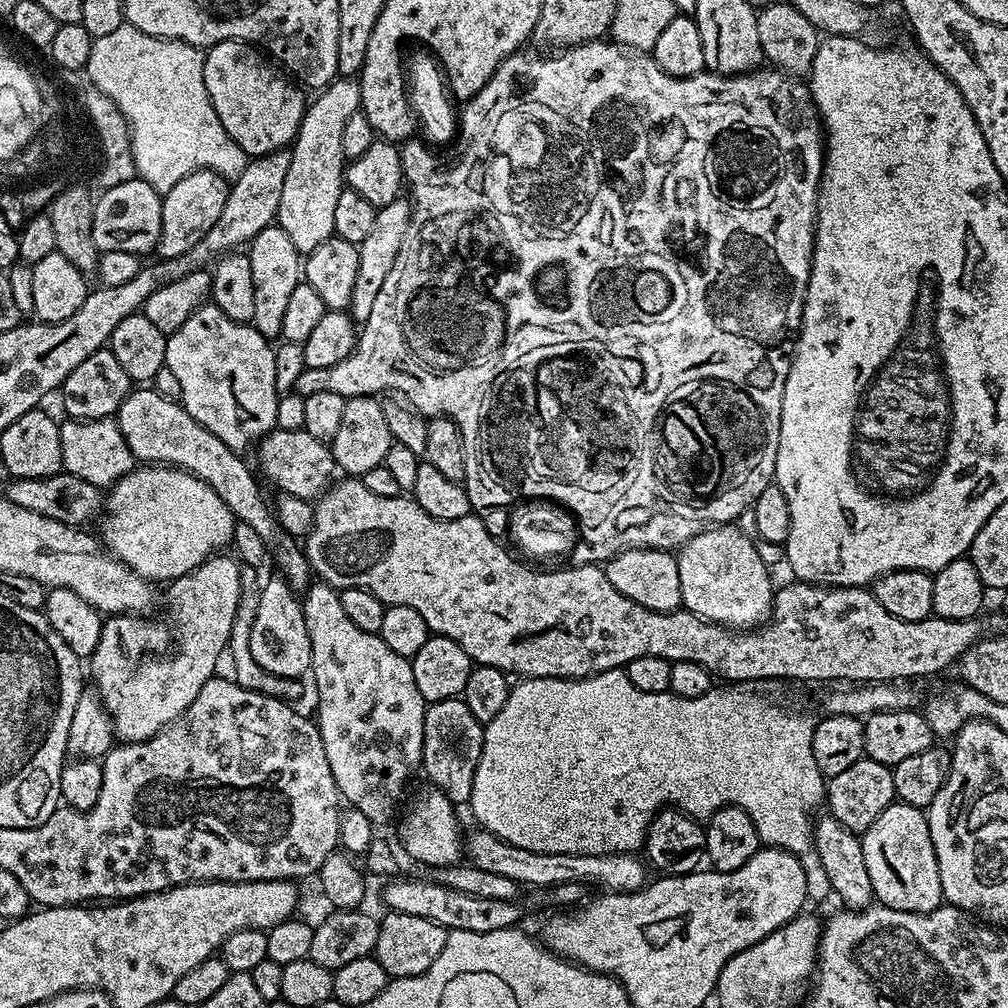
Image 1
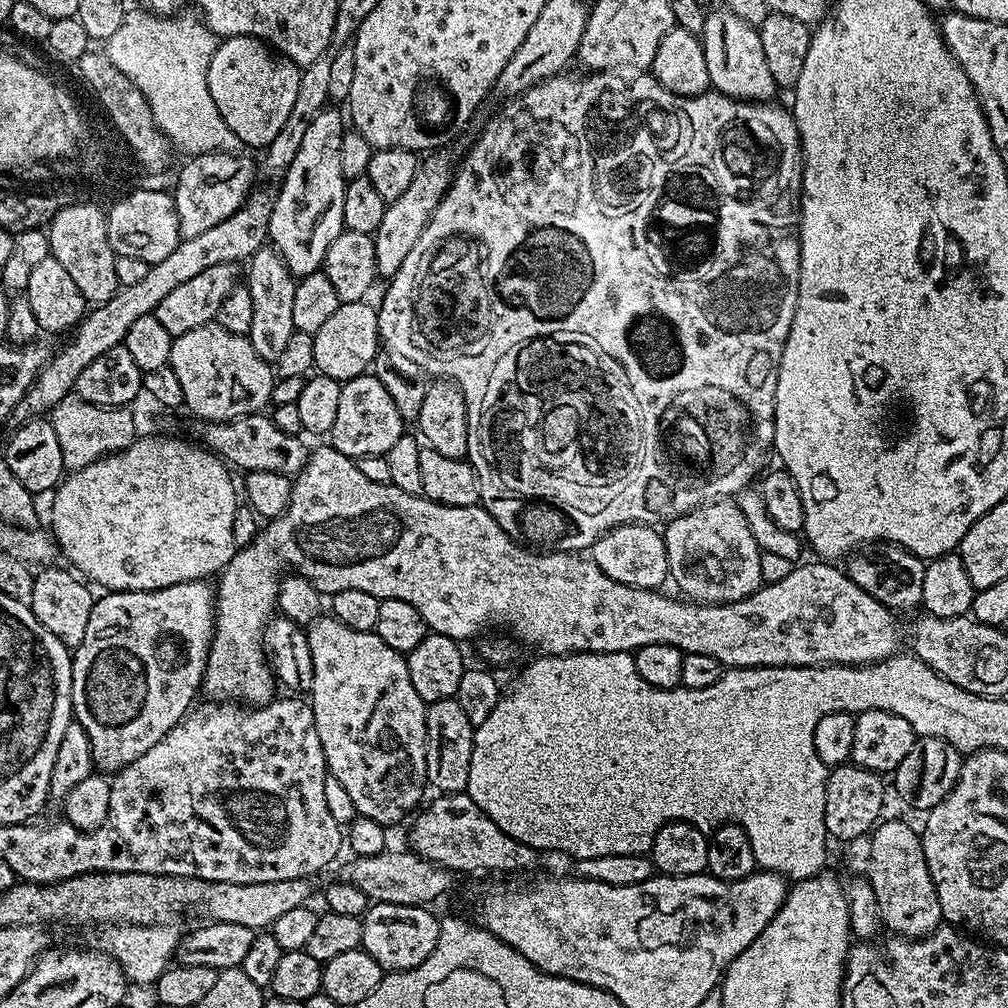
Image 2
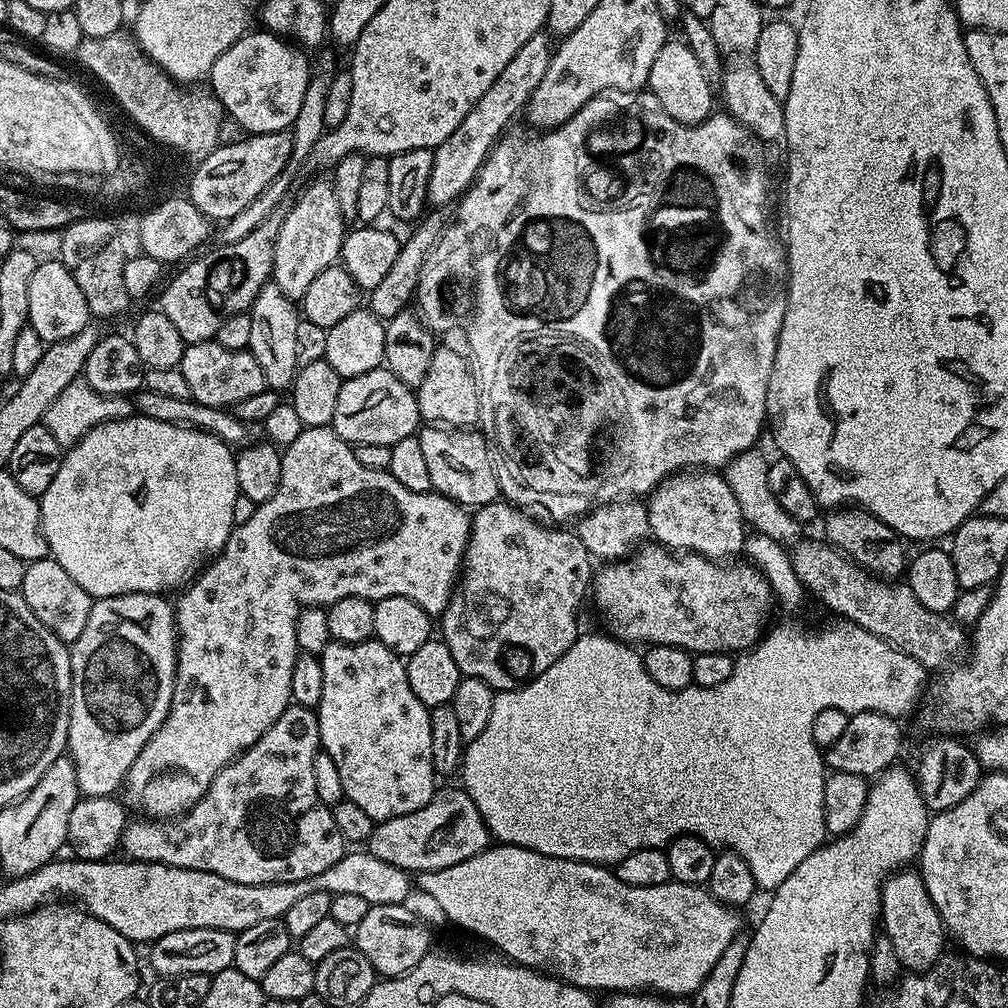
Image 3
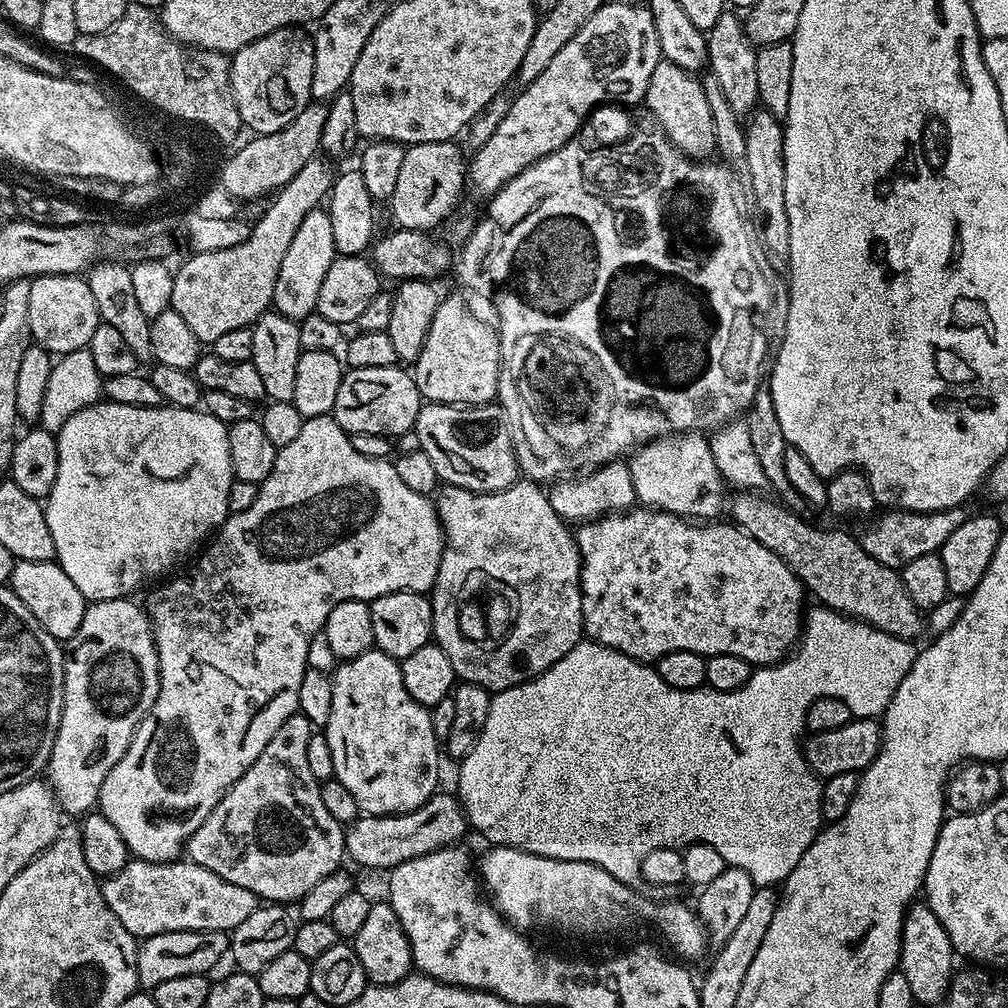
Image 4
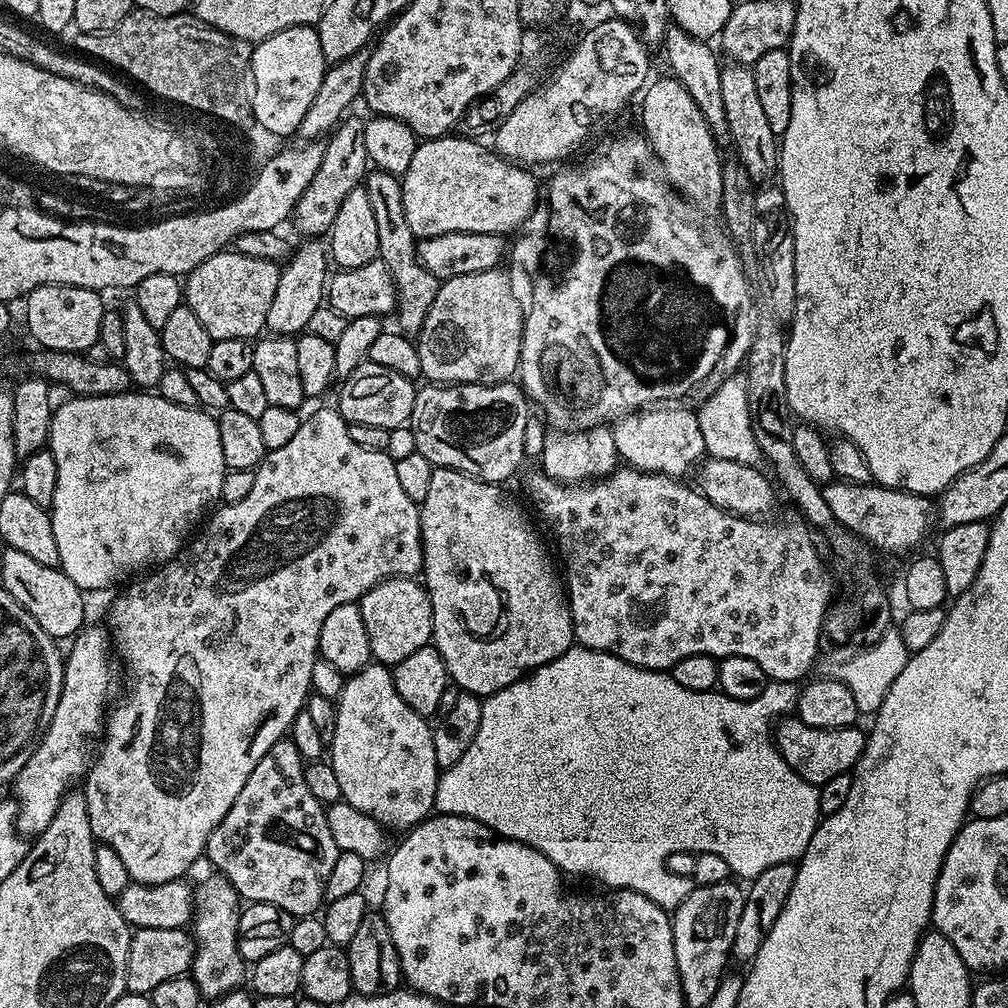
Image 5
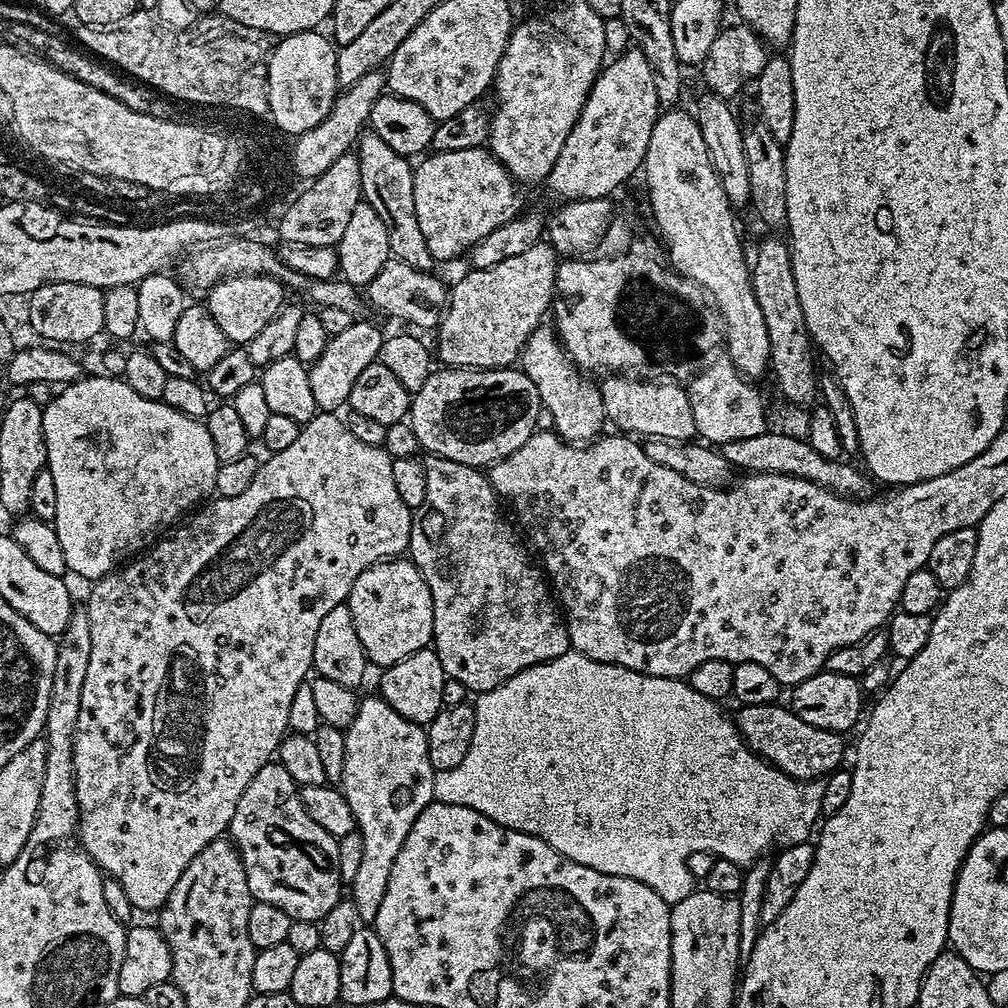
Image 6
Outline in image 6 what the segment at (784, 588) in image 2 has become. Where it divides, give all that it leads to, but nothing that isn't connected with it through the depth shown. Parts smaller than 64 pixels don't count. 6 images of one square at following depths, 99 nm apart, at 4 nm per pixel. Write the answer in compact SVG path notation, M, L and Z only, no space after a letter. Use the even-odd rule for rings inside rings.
M317 411L316 416L310 418L310 422L306 422L301 427L298 439L287 450L271 453L267 459L268 461L265 459L261 463L258 474L254 474L254 482L250 482L249 488L244 493L236 495L235 498L222 496L209 499L191 517L193 520L189 524L181 523L179 526L173 527L167 534L161 535L143 554L129 559L123 566L117 567L108 575L95 581L91 585L92 593L89 594L88 601L86 601L88 617L90 618L90 666L86 670L86 682L82 682L82 706L78 710L76 737L74 738L76 801L80 807L78 840L84 851L95 860L101 873L107 874L111 879L118 881L122 886L122 890L126 890L126 898L130 898L133 909L139 911L141 908L144 912L153 911L152 913L155 913L164 907L165 902L170 898L170 890L174 890L178 878L182 878L182 870L186 870L186 866L190 866L193 858L206 845L221 839L228 832L228 824L234 818L238 798L242 798L242 790L246 790L246 786L250 786L250 778L254 778L254 774L258 774L258 770L262 770L262 766L269 764L273 757L277 755L280 741L284 739L289 731L288 719L290 718L290 706L294 694L297 693L298 686L304 683L306 677L313 671L314 638L318 638L318 625L322 623L322 618L326 618L326 614L330 614L330 610L334 610L334 606L347 601L350 590L354 586L354 578L358 578L358 574L362 574L362 570L366 570L371 564L378 563L379 560L403 557L408 550L410 526L412 525L414 512L413 509L406 506L406 502L402 502L402 498L398 498L398 490L394 487L394 477L392 475L393 457L389 456L383 448L366 446L366 442L354 438L354 434L350 434L350 430L344 425L343 419L336 412Z

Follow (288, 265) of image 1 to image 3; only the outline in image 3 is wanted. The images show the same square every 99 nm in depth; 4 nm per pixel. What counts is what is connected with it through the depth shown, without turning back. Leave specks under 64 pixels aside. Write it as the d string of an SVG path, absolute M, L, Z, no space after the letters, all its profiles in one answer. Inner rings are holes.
M266 283L254 298L248 312L250 318L250 342L247 351L262 366L262 378L265 385L277 390L291 389L298 371L297 331L298 322L302 319L297 301L286 298L282 290L274 283Z

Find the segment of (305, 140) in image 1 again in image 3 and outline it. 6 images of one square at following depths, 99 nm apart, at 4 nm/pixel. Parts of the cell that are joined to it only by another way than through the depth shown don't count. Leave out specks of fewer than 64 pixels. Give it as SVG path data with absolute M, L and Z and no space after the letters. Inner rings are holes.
M327 179L316 180L304 188L304 193L292 204L288 214L284 214L280 223L280 230L274 246L274 266L272 267L271 283L274 283L286 294L286 298L297 302L303 301L306 290L322 274L322 270L333 267L340 260L340 251L344 245L346 235L346 217L338 206L338 198L334 194L331 183Z

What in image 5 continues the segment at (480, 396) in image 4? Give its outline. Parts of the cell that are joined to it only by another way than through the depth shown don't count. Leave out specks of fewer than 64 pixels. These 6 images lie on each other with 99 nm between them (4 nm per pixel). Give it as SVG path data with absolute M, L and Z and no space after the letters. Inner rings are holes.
M491 268L478 274L462 274L458 278L450 278L441 283L438 294L434 294L434 302L430 302L430 310L426 314L426 322L422 322L418 335L414 340L418 350L418 362L420 363L420 376L425 381L433 384L503 384L511 381L516 372L516 367L522 364L522 349L526 344L526 316L520 312L520 304L516 301L516 296L512 293L512 284L508 281L508 276L500 268Z

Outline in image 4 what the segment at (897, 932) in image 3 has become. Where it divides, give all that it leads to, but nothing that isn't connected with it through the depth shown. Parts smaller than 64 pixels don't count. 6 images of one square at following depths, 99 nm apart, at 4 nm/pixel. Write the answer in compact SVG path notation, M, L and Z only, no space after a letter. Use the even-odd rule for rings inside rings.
M913 903L904 914L898 971L906 974L906 982L910 982L910 994L914 994L917 1005L939 1005L948 995L948 986L954 975L952 960L954 961L954 953L950 934L946 934L942 922L938 922L938 914L934 914L927 903Z

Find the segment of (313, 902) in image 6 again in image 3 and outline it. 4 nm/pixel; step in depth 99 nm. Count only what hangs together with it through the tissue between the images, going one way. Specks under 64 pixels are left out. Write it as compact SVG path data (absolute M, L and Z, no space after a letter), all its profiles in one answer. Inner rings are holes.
M292 704L280 715L278 722L274 722L270 726L270 730L266 730L266 734L262 734L262 738L258 738L258 742L254 742L254 746L250 746L247 750L241 752L235 760L229 762L217 774L214 782L210 782L210 790L206 790L206 794L189 812L185 812L183 816L165 820L160 818L133 819L128 827L124 829L124 838L122 841L123 855L128 860L141 860L142 862L150 862L151 864L169 864L170 866L185 868L186 870L202 870L210 874L218 874L222 878L230 878L230 882L242 882L243 884L285 884L286 882L298 882L299 880L314 878L318 874L322 874L322 870L330 870L330 866L334 866L334 862L338 862L338 858L344 856L346 842L334 822L331 807L324 804L321 798L318 798L317 787L314 784L314 760L315 756L321 750L319 715L311 708L303 708L300 704Z

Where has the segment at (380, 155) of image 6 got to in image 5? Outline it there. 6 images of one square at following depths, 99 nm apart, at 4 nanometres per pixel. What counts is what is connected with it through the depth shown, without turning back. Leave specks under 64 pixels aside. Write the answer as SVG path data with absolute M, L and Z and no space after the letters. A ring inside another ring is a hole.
M372 170L365 175L362 187L370 194L370 206L374 210L374 219L378 221L378 259L388 268L394 278L398 293L398 307L394 313L399 331L405 334L419 333L422 322L426 322L426 314L430 310L430 302L434 302L434 294L438 294L442 281L426 266L422 266L418 251L418 237L410 230L410 222L406 222L406 210L402 206L401 177Z

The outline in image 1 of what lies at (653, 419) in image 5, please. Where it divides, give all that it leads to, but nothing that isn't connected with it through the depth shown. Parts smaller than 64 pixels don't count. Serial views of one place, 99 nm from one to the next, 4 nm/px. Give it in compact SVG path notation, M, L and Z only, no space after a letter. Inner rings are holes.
M735 523L718 524L699 532L685 542L676 556L678 562L678 582L682 586L681 605L703 620L723 624L733 630L752 630L767 621L772 610L774 595L773 574L767 564L759 557L753 540L746 537Z

